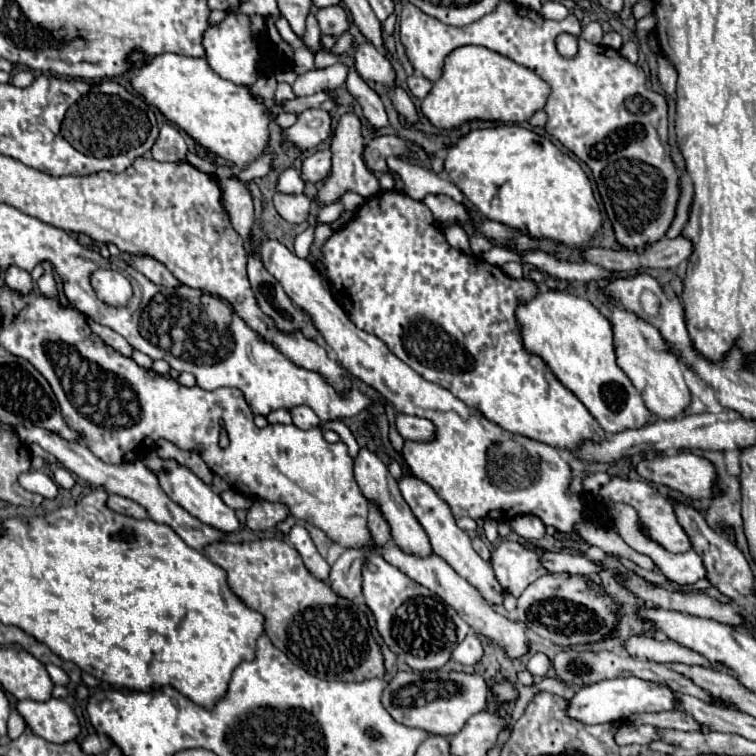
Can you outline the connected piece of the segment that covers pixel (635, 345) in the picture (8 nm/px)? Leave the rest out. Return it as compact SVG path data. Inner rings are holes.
M613 309L613 333L615 333L615 349L617 349L617 363L633 381L635 389L641 393L647 409L657 415L659 419L675 419L683 415L683 411L691 403L691 391L683 379L681 365L675 355L671 355L669 347L663 343L659 331L639 319L635 313L625 309Z

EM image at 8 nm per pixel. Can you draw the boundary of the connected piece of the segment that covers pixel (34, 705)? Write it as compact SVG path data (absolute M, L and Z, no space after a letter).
M49 699L45 703L37 701L19 701L17 711L25 717L25 723L49 743L69 743L79 731L79 719L73 713L71 705L63 699Z

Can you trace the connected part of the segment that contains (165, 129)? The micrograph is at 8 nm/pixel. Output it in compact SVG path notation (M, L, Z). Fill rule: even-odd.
M165 123L159 131L157 143L151 147L151 155L157 161L185 161L187 145L177 127Z

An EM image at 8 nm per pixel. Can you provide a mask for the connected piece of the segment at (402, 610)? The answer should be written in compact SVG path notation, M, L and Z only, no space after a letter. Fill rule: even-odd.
M379 553L371 555L363 567L363 595L389 649L415 671L441 669L451 659L453 649L469 633L469 625L457 615L453 607L387 563Z

